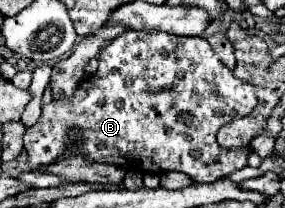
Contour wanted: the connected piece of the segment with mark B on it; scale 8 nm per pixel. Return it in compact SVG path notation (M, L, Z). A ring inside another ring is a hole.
M127 31L101 49L97 73L85 79L71 99L51 101L49 105L43 105L39 121L25 133L27 165L31 169L37 169L39 165L69 155L67 133L71 129L79 129L83 131L81 153L85 153L91 161L113 163L137 173L181 171L195 183L211 183L247 165L247 149L239 147L227 151L219 147L215 137L221 125L233 121L235 117L249 115L255 105L255 87L233 77L233 71L227 69L219 57L215 57L215 51L203 37L175 37L163 31ZM181 111L193 113L193 121L185 123L179 117Z

